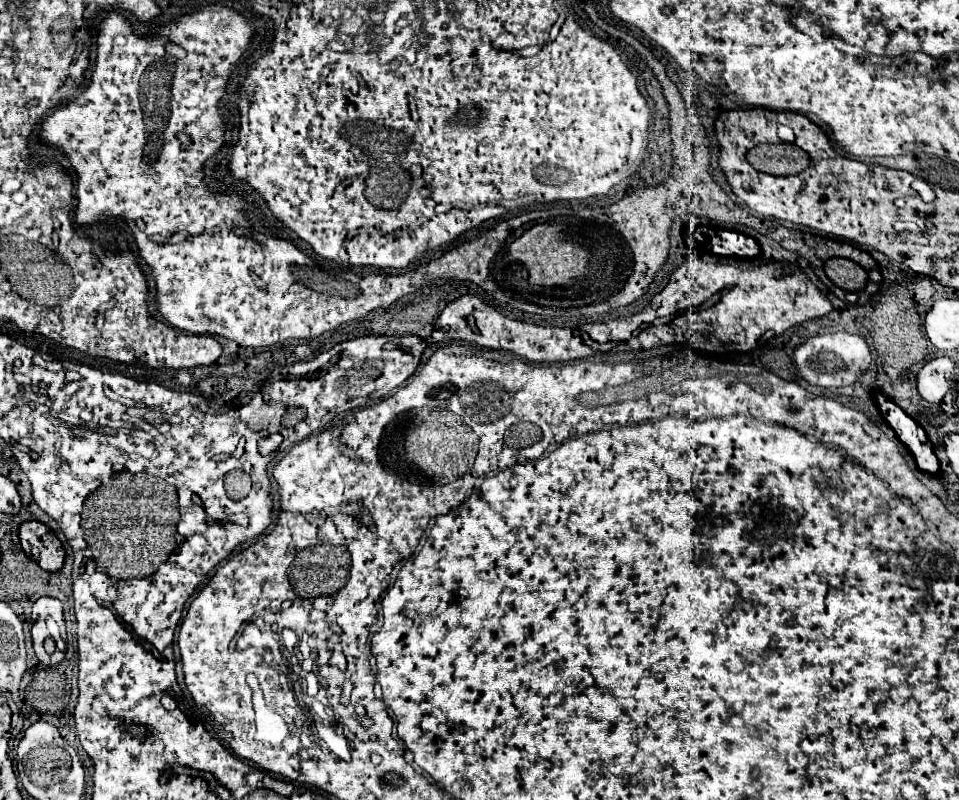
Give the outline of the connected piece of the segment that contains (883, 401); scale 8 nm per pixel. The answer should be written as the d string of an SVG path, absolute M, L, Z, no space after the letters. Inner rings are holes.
M883 393L875 395L877 405L885 417L885 421L891 425L891 429L897 433L899 441L911 451L911 455L917 461L917 467L925 473L939 473L939 461L933 453L933 445L929 443L925 431L921 425L917 425L903 409L899 409L893 401L889 401Z

